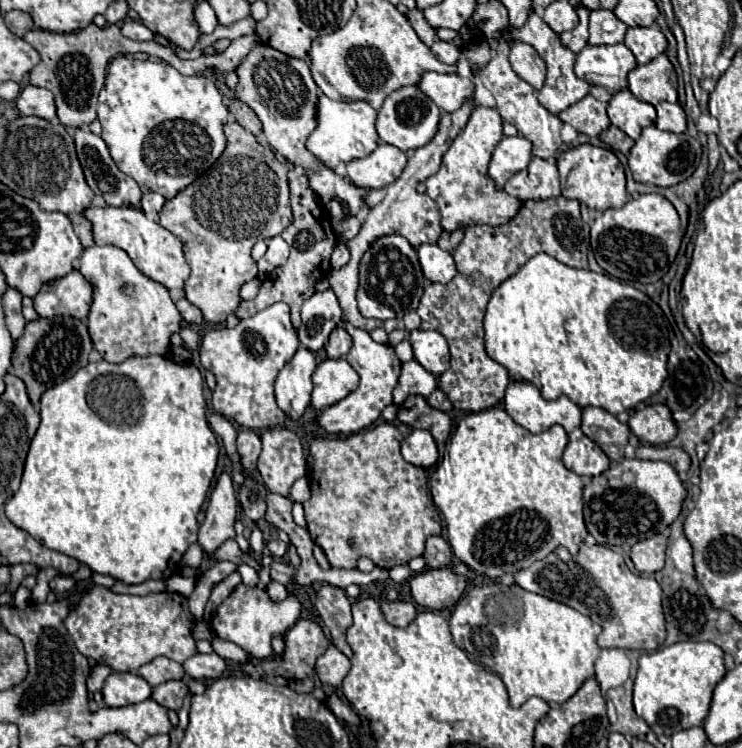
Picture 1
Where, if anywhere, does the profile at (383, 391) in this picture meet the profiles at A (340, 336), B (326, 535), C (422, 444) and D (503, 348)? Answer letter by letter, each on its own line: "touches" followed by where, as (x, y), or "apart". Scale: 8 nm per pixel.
A: touches (350, 337)
B: touches (351, 433)
C: apart
D: apart

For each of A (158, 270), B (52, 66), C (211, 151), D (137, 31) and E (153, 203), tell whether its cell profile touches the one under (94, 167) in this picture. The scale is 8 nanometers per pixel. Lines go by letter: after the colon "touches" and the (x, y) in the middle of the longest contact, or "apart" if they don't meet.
A: touches (124, 205)
B: touches (79, 127)
C: touches (117, 165)
D: apart
E: touches (140, 198)

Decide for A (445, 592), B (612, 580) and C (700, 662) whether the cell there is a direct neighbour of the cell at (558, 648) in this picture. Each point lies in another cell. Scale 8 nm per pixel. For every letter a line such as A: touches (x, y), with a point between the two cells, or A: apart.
A: touches (459, 599)
B: touches (569, 606)
C: apart

